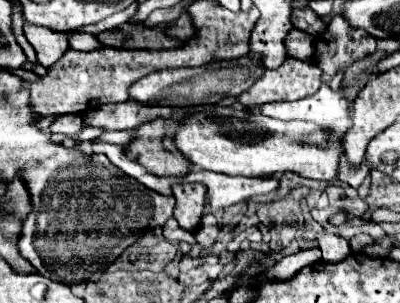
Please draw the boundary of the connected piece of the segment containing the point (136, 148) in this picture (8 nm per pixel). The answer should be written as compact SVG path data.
M155 118L139 126L139 136L127 144L127 158L139 162L155 176L183 176L189 172L189 162L173 144L175 120Z

